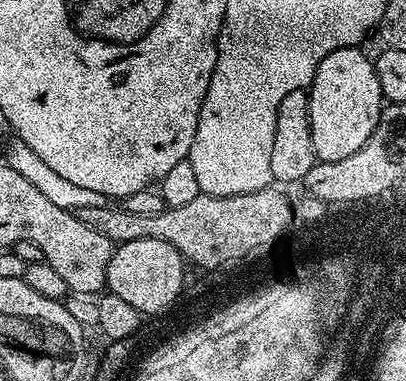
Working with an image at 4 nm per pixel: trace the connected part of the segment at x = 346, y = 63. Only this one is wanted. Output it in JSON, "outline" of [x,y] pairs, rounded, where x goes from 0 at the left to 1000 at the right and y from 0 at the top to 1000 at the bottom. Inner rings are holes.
{"outline":[[[884,121],[820,129],[766,202],[756,265],[778,423],[840,425],[840,415],[860,415],[860,404],[889,394],[943,294],[948,265],[938,215],[929,215],[924,160],[894,131]]]}

